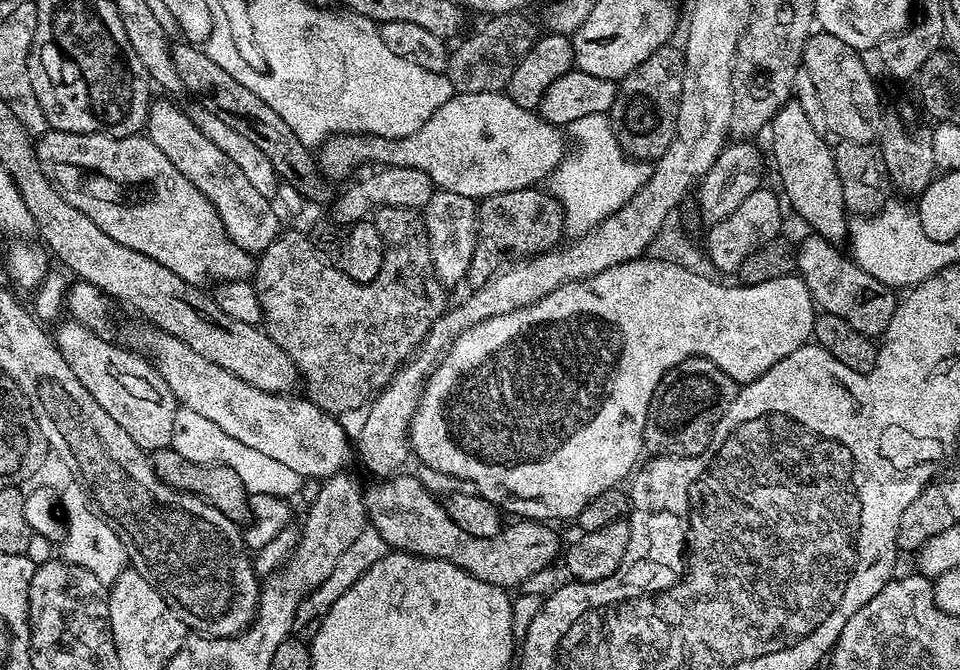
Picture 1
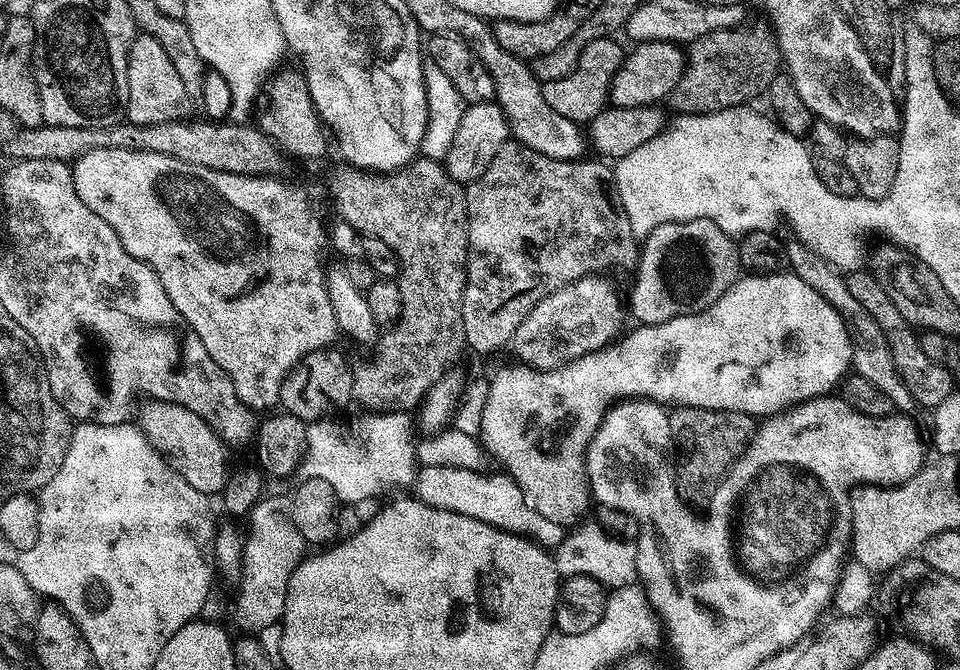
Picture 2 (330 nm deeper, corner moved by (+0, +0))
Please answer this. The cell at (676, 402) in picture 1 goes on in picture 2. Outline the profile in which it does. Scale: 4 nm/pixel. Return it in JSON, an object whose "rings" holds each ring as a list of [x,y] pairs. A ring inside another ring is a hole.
{"rings":[[[679,406],[668,412],[668,421],[672,431],[672,444],[675,451],[676,448],[680,451],[678,491],[691,505],[703,505],[711,500],[712,492],[720,485],[720,479],[728,473],[728,469],[752,441],[752,435],[758,427],[757,421],[745,412]]]}

